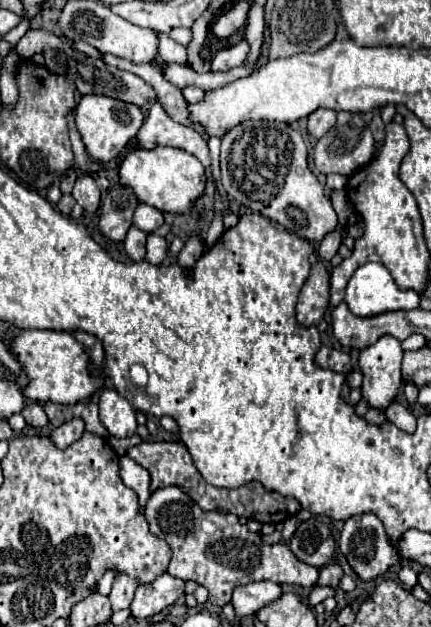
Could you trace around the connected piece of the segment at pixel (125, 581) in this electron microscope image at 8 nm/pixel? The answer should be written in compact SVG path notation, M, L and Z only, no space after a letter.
M119 573L119 575L115 577L113 589L111 589L111 593L109 593L109 599L111 599L111 607L113 607L113 611L127 609L127 607L131 605L131 599L133 599L135 589L137 589L135 579L131 579L129 575Z

